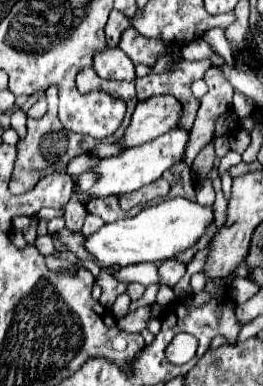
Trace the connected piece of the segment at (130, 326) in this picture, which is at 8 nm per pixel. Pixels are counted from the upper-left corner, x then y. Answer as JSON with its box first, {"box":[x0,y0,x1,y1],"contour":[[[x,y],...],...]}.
{"box":[117,306,149,332],"contour":[[[143,306],[129,312],[125,318],[117,320],[117,326],[125,332],[141,332],[147,326],[147,320],[149,320],[149,308]]]}

